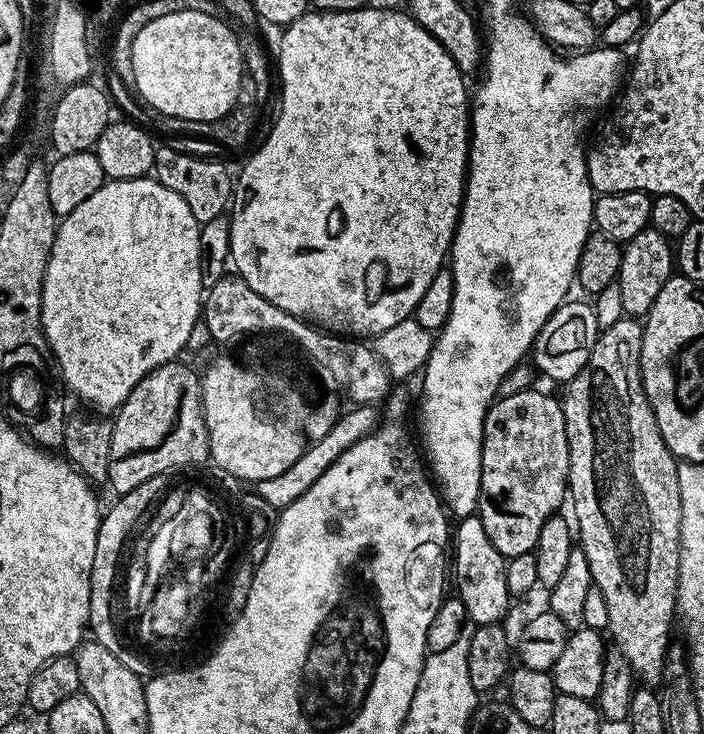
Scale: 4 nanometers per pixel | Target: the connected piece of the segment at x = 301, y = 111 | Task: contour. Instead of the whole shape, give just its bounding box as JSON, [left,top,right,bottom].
[230,6,470,338]

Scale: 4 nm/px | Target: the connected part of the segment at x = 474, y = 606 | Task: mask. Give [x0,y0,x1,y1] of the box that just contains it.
[454,515,510,625]

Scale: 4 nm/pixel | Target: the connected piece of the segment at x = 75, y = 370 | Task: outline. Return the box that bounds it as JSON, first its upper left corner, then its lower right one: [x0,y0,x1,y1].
[42,176,202,414]

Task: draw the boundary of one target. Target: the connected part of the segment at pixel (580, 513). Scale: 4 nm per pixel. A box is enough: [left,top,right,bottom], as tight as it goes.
[562,318,682,686]

